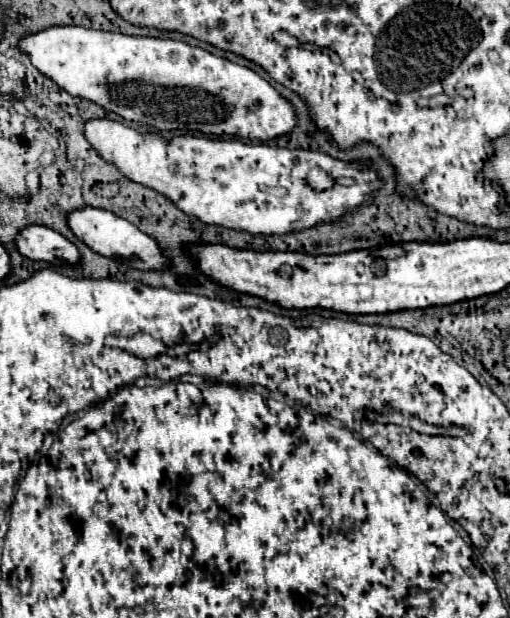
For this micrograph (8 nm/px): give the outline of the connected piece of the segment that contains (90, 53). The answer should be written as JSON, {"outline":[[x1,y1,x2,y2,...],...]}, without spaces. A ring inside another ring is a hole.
{"outline":[[51,27,45,29,41,33,35,35,27,35,25,39,19,41,19,49,29,53,31,63,47,77,51,77,59,87,63,87,67,93,75,95,75,97,83,97,89,99,101,107,105,107,107,111,113,111,117,115,121,115,127,121,137,121,137,123,149,123,157,129,191,129,191,131,201,131,205,135,233,135,239,139,259,139,259,141,269,141,281,135,289,135,297,123,297,115,295,115,295,107,273,87,269,85,263,77,259,77,255,71,251,71,249,67,231,63,229,59,217,57,201,47,191,47,183,41,173,41,173,39,157,39,157,37,129,37,129,35,121,35,121,33,111,33,111,31,95,31,95,29,87,29,87,27],[113,87,119,87,117,93,113,93]]}

